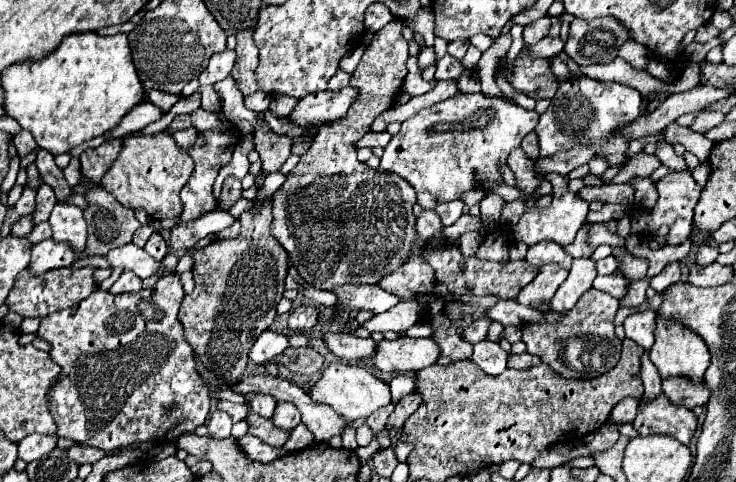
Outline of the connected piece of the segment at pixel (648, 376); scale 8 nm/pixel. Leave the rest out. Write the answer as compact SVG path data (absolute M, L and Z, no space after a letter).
M647 354L641 356L641 380L645 386L645 394L643 394L645 400L653 400L661 394L661 376Z

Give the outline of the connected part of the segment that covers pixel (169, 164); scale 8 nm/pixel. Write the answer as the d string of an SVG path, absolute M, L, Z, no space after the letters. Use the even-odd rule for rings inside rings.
M127 134L123 148L111 168L105 172L101 186L113 194L127 208L143 208L153 220L177 218L181 214L179 190L185 186L193 172L193 160L183 152L177 142L165 134Z

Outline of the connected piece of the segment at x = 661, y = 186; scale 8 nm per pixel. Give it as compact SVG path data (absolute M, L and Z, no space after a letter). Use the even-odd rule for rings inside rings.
M683 170L683 172L671 172L669 176L665 176L663 180L657 182L657 192L659 192L659 200L653 208L647 210L639 210L637 218L631 220L631 228L635 236L649 236L655 230L659 230L661 226L669 226L669 236L667 236L667 244L681 244L687 240L689 232L691 232L691 224L693 224L693 208L697 206L697 196L701 194L701 184L697 184L693 180L693 176Z

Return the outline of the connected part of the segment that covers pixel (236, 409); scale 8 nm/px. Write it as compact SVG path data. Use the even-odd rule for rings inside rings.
M219 400L217 408L219 408L219 410L225 410L225 412L227 412L227 414L233 418L233 422L247 420L247 414L249 414L249 408L247 408L247 404L239 406L239 404L233 404L233 402L227 402L227 400Z

